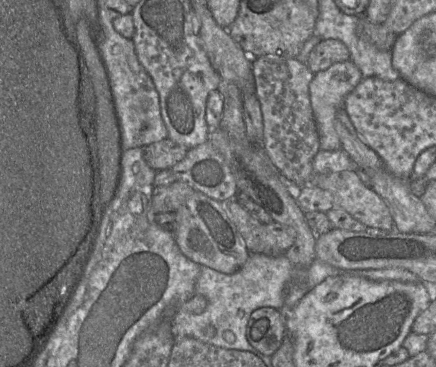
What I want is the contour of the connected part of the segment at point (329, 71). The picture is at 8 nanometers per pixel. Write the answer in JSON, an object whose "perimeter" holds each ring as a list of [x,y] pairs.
{"perimeter":[[[351,60],[335,63],[314,74],[309,84],[309,97],[319,133],[321,150],[337,151],[342,148],[335,129],[335,116],[343,106],[345,97],[358,85],[362,78],[360,69]]]}

